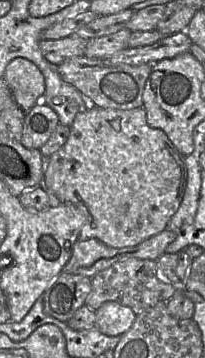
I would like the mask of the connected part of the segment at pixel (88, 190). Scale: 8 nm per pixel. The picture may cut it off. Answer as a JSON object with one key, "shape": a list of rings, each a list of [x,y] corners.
{"shape":[[[90,103],[90,107],[86,111],[76,115],[70,126],[70,135],[66,143],[51,157],[46,159],[42,187],[49,194],[55,196],[61,204],[72,204],[85,215],[85,223],[79,232],[79,240],[95,238],[109,247],[124,248],[136,246],[166,229],[171,217],[176,213],[181,204],[185,184],[186,167],[184,156],[177,151],[162,130],[152,128],[147,124],[146,112],[143,107],[132,110],[116,110],[96,107]]]}

